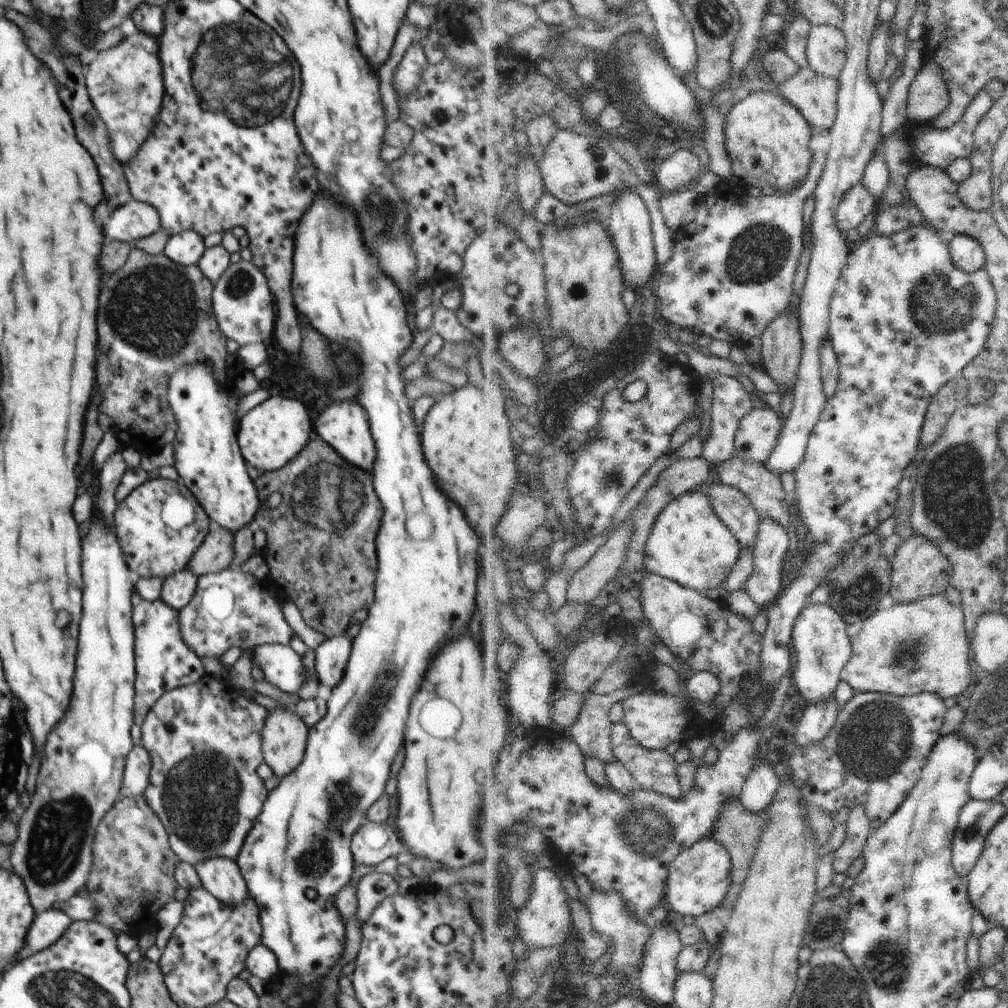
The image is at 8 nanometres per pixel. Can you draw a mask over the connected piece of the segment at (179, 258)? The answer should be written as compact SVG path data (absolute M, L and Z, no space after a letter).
M188 230L172 235L164 246L163 254L175 263L196 265L205 250L204 237Z

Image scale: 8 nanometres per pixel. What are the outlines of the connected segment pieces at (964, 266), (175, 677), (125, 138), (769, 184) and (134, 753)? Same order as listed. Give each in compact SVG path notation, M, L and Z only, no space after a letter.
M958 234L949 244L949 248L951 249L952 264L955 264L956 268L962 272L972 274L986 264L984 250L974 238Z
M132 592L132 618L135 634L136 680L133 718L141 726L148 711L158 699L171 690L194 684L206 675L201 658L192 652L180 634L178 611L170 608L161 598L154 602L142 600L138 592Z
M136 30L126 35L120 44L108 50L98 51L94 61L85 67L85 84L89 96L98 116L106 124L110 136L110 150L122 166L134 158L138 148L152 134L156 116L162 108L165 90L158 52L158 37L148 36Z
M757 91L725 113L727 147L740 181L763 186L765 194L778 196L790 194L808 182L815 163L815 154L810 150L813 126L791 100L774 91Z
M141 744L133 746L126 756L126 768L122 776L120 796L136 798L143 795L149 783L151 756Z

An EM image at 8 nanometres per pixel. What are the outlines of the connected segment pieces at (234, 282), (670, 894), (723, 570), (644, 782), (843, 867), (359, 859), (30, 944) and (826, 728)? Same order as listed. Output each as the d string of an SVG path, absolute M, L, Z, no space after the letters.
M252 261L230 263L213 285L212 301L220 332L240 346L264 342L273 335L277 318L273 294L264 273Z
M710 836L687 851L681 852L676 862L672 864L665 903L683 916L695 918L718 911L728 898L734 875L735 862L732 853L722 842Z
M695 491L674 500L660 514L647 542L645 566L650 573L669 576L707 594L727 583L742 552L742 542L716 512L709 493Z
M623 722L614 725L612 742L618 760L634 774L644 790L658 792L658 794L664 794L664 796L670 796L670 798L676 798L676 800L685 796L682 784L680 784L680 776L678 776L680 765L670 752L646 748L643 744L640 744L639 740L634 740L633 732L630 732L630 728Z
M858 806L850 812L848 820L848 836L846 842L834 855L833 866L837 873L847 873L856 860L865 856L872 834L872 820L866 812L866 806Z
M365 823L352 836L351 851L356 865L377 866L404 851L404 844L390 823Z
M48 909L34 916L34 920L26 937L22 948L16 952L12 963L20 962L40 950L46 950L54 942L60 940L60 936L70 928L74 920L62 909Z
M835 696L826 702L822 700L820 704L808 706L794 735L797 746L808 748L808 746L828 738L828 734L836 726L841 708Z

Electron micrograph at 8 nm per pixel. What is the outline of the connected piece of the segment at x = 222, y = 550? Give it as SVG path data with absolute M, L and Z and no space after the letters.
M210 521L208 536L192 555L188 568L197 577L224 571L234 565L235 533Z

